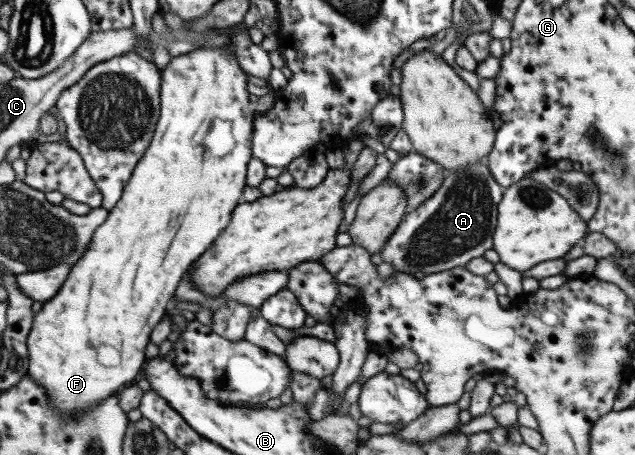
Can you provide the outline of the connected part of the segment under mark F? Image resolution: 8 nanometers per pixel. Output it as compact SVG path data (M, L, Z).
M228 39L227 45L216 44L209 49L199 48L173 57L170 63L161 70L160 117L156 129L154 129L152 141L144 152L144 157L138 161L138 165L134 168L134 172L128 184L125 185L121 198L117 201L114 209L109 211L104 223L94 231L86 253L72 265L70 273L58 293L43 304L40 311L34 316L27 337L27 350L29 351L27 377L35 385L45 390L45 395L49 400L47 403L53 406L58 416L65 416L74 422L75 418L78 418L85 410L98 406L103 400L114 396L118 391L122 391L134 383L136 375L143 371L147 359L145 351L150 342L152 330L164 317L168 301L171 301L176 288L182 281L182 275L187 272L188 267L191 267L192 261L196 261L207 248L213 245L214 240L223 232L222 229L230 222L236 205L242 202L242 191L246 187L247 165L253 158L251 147L255 111L250 109L247 73L240 68L240 62L236 60L234 49L231 39Z

